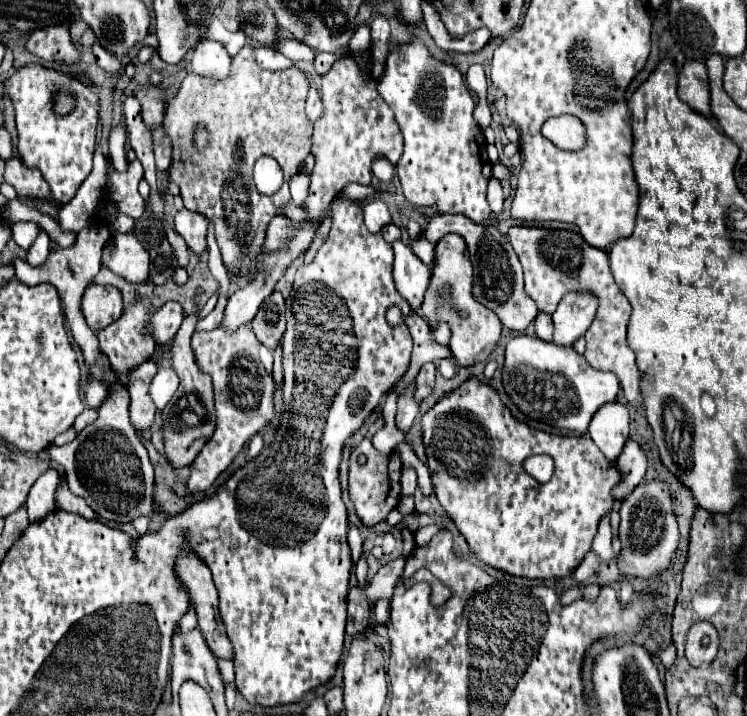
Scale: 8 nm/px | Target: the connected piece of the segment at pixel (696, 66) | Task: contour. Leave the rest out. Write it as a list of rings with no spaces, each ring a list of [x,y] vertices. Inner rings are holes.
[[[687,61],[679,73],[679,97],[693,111],[713,119],[707,67],[703,61]]]

